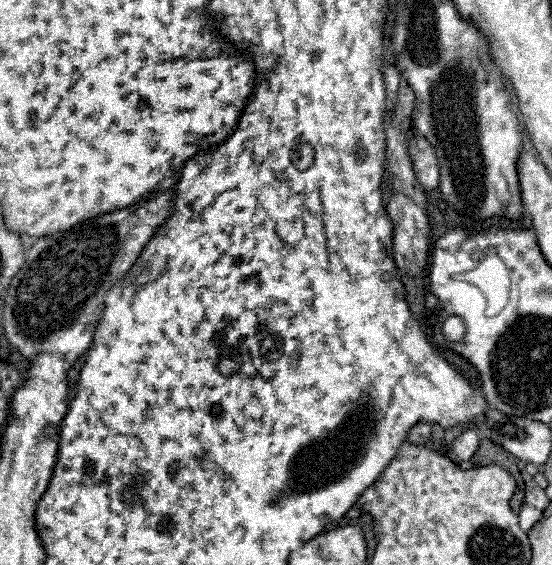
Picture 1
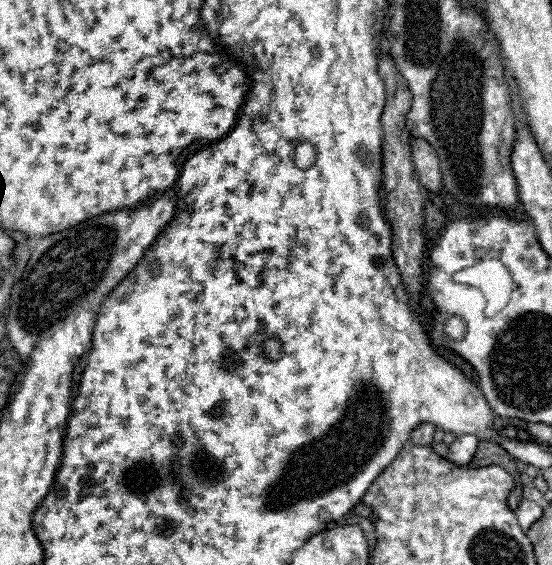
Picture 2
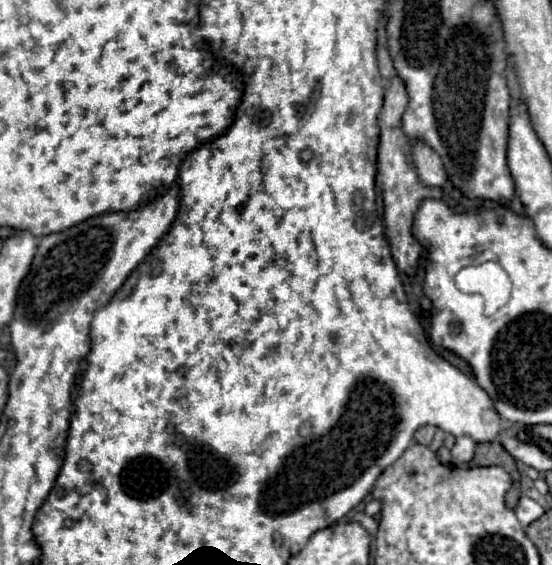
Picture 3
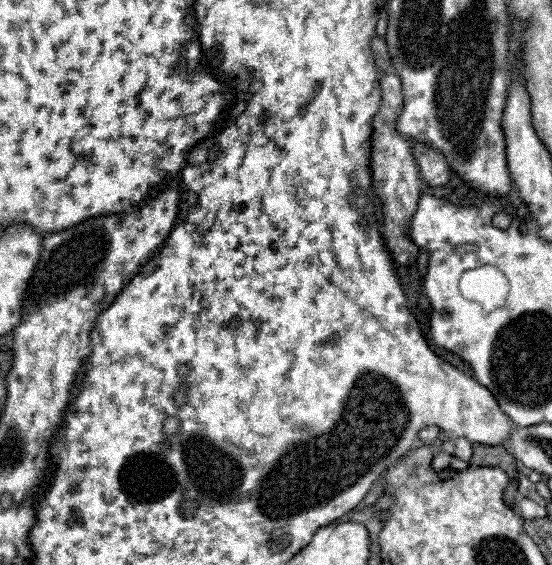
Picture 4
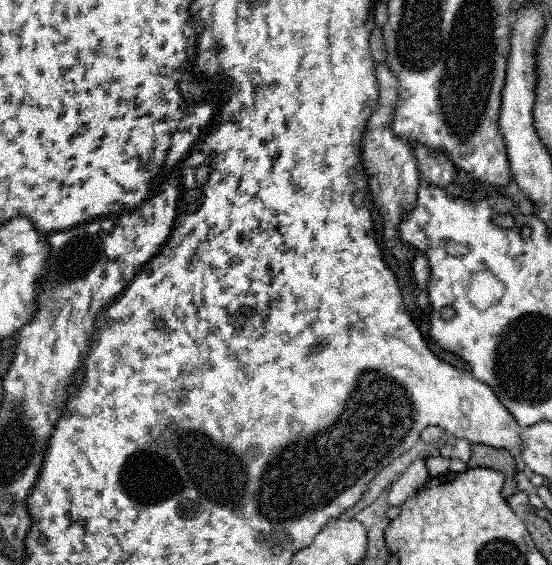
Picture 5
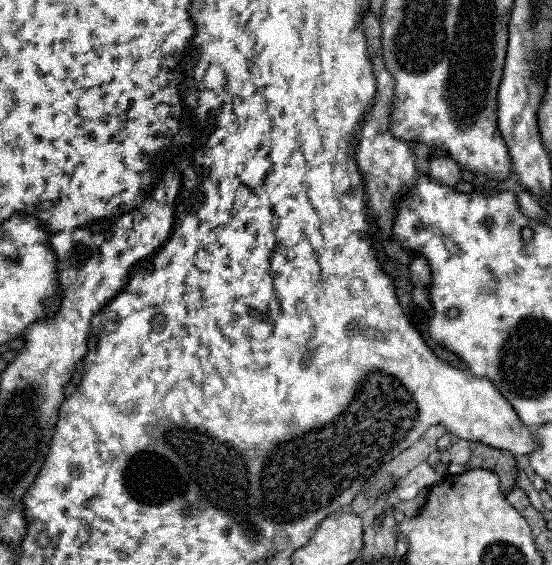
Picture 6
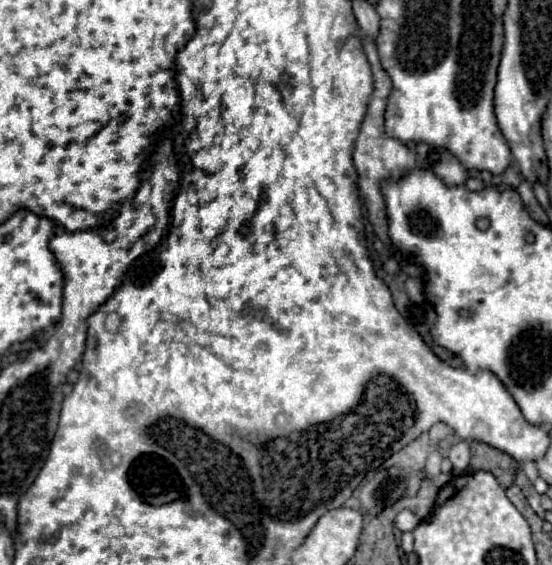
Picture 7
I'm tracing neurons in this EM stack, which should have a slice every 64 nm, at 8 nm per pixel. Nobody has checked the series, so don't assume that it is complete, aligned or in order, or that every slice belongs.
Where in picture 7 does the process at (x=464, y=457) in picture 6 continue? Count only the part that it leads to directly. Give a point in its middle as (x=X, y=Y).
(x=459, y=453)

